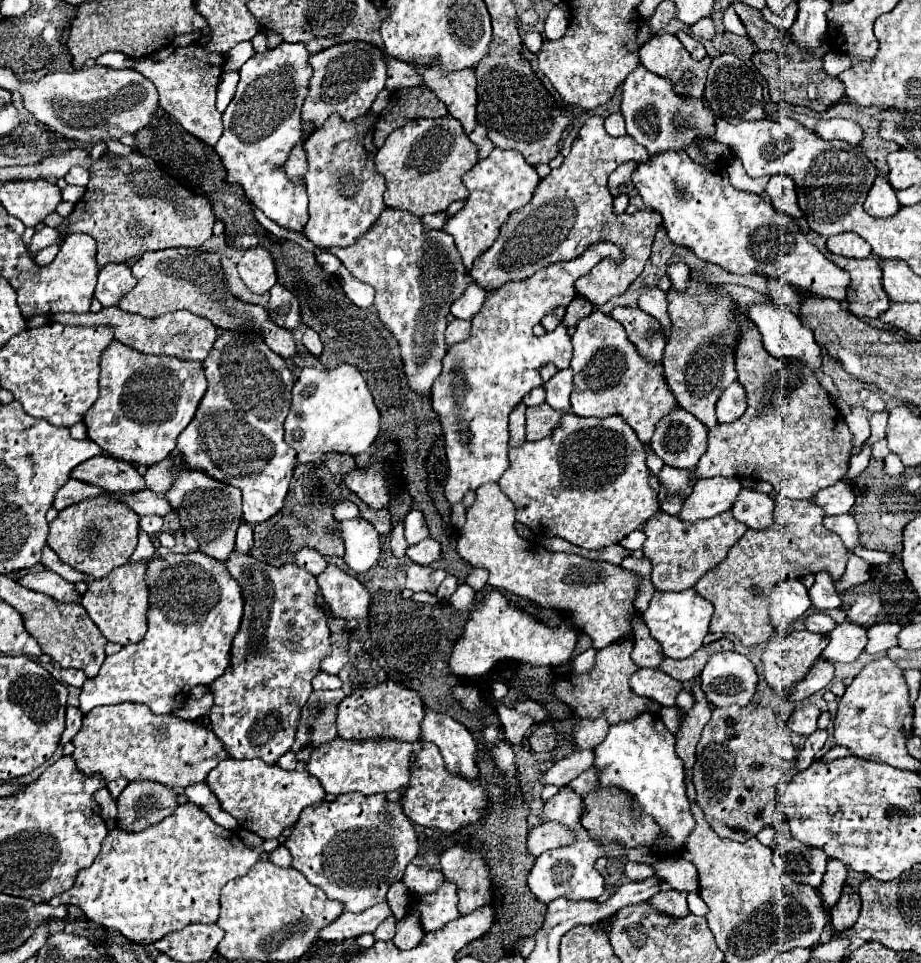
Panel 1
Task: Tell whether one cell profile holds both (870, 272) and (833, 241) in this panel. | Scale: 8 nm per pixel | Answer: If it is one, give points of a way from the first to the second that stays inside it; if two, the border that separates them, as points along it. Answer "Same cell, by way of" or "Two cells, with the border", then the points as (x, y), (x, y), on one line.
Two cells, with the border (827, 249), (828, 252), (831, 252), (832, 254), (837, 254), (846, 258), (866, 259), (872, 255)

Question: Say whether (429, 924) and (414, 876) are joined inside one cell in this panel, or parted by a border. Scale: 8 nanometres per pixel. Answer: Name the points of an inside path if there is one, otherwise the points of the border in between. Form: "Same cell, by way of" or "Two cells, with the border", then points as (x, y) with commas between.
Two cells, with the border (409, 893), (420, 894), (421, 896), (424, 896), (424, 894), (432, 894), (436, 892), (442, 886), (443, 881), (445, 881)

